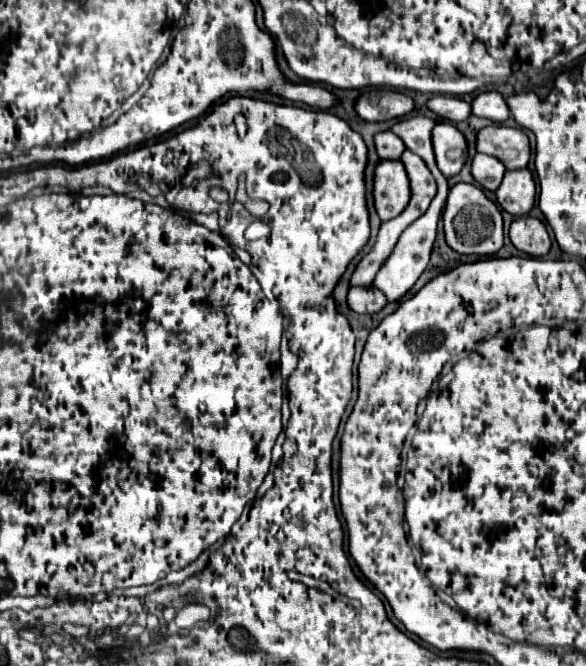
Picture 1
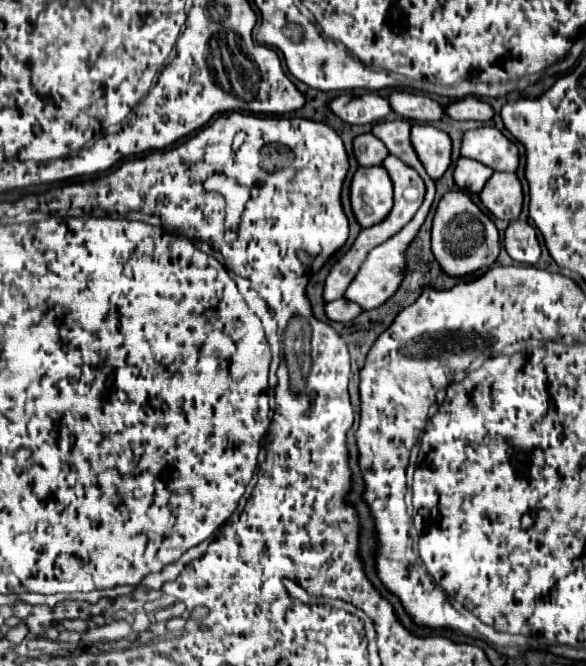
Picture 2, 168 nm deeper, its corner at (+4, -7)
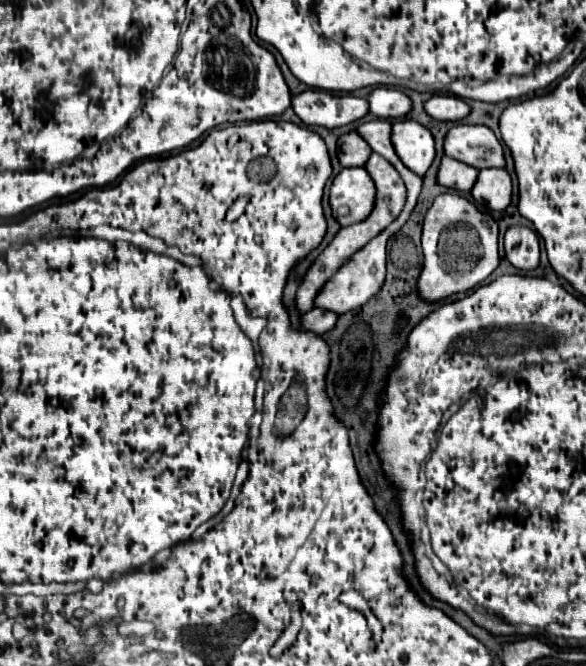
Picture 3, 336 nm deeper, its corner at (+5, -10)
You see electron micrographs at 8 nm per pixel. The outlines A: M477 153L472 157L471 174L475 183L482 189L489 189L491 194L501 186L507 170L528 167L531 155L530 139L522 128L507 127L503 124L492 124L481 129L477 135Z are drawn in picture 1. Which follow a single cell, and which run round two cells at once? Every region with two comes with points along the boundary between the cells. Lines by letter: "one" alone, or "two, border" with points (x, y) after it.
A: two, border (477, 152), (491, 154), (508, 169)

